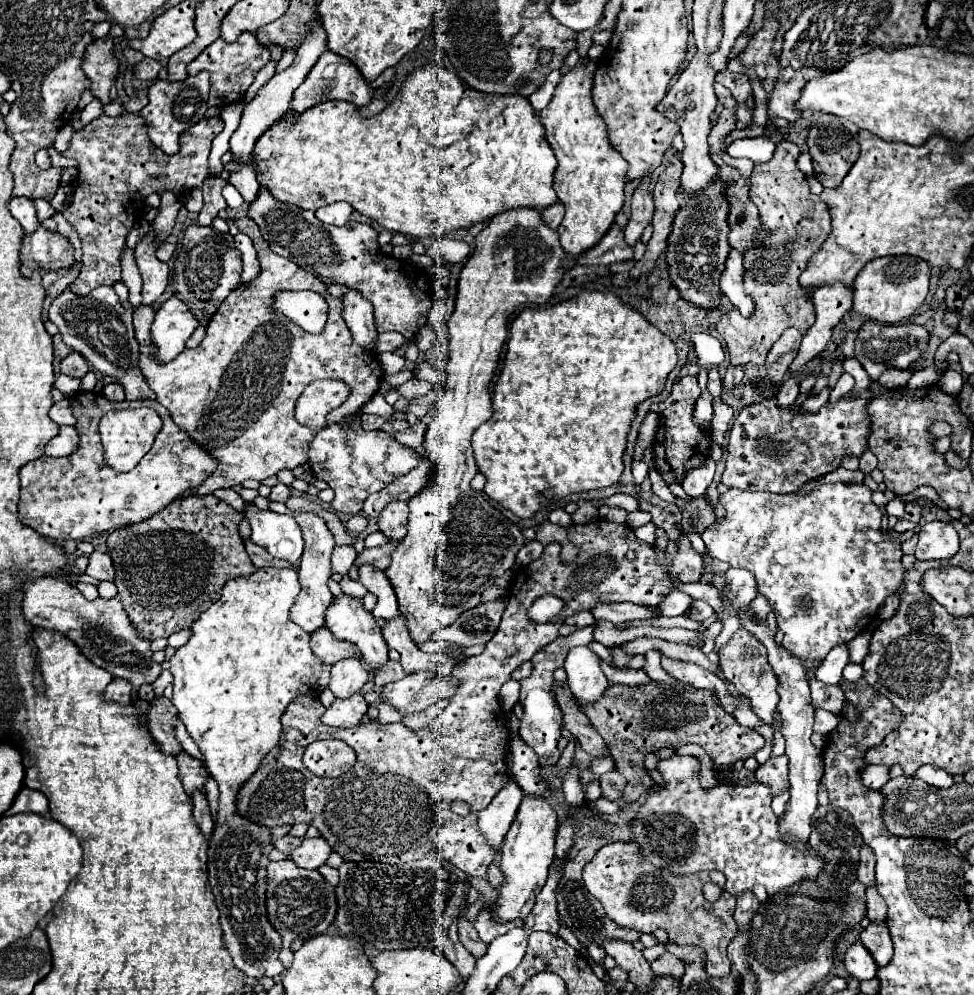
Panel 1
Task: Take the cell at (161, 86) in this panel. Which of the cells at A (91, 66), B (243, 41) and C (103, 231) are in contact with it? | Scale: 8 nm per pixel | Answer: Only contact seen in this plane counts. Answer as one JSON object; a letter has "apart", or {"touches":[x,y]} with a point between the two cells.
{"A":"apart","B":{"touches":[208,81]},"C":{"touches":[159,147]}}

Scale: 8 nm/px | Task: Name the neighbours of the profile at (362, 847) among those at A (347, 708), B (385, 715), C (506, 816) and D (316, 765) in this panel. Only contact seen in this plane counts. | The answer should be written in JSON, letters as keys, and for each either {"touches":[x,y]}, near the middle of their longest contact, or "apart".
{"A":{"touches":[337,727]},"B":{"touches":[386,723]},"C":{"touches":[477,821]},"D":{"touches":[328,739]}}

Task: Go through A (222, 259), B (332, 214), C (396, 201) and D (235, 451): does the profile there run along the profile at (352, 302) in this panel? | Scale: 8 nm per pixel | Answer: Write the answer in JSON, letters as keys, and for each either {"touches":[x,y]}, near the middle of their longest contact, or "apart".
{"A":"apart","B":"apart","C":"apart","D":{"touches":[351,333]}}

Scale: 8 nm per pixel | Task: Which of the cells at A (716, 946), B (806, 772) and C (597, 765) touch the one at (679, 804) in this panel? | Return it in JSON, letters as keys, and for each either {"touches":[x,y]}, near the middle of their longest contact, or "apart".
{"A":{"touches":[690,874]},"B":{"touches":[784,842]},"C":"apart"}

